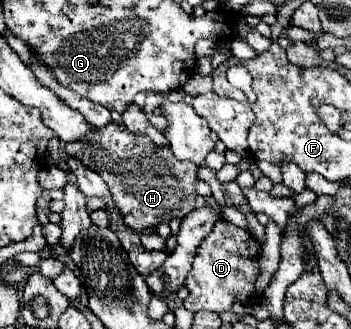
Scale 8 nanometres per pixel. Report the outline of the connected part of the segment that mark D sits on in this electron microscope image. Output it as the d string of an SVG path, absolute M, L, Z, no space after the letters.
M218 219L212 233L200 243L200 249L196 251L194 265L185 281L189 294L184 299L184 307L192 313L202 309L222 313L230 311L234 301L254 303L252 299L258 295L256 281L260 275L260 249L262 245L246 229Z

